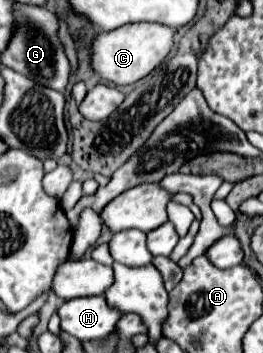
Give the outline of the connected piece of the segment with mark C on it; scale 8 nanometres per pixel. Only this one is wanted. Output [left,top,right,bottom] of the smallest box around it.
[93,23,175,87]

